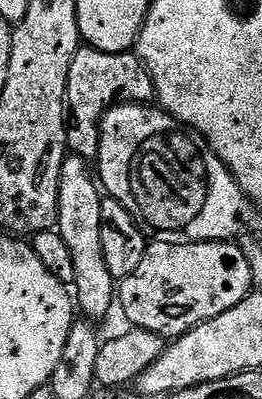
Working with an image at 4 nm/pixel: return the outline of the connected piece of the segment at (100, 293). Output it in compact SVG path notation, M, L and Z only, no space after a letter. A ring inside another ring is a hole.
M68 156L61 164L61 180L59 181L59 224L61 240L69 248L73 260L75 284L73 298L79 301L86 317L100 320L110 312L111 306L117 302L117 279L105 265L105 251L101 249L101 204L104 195L100 183L86 161L82 158Z

